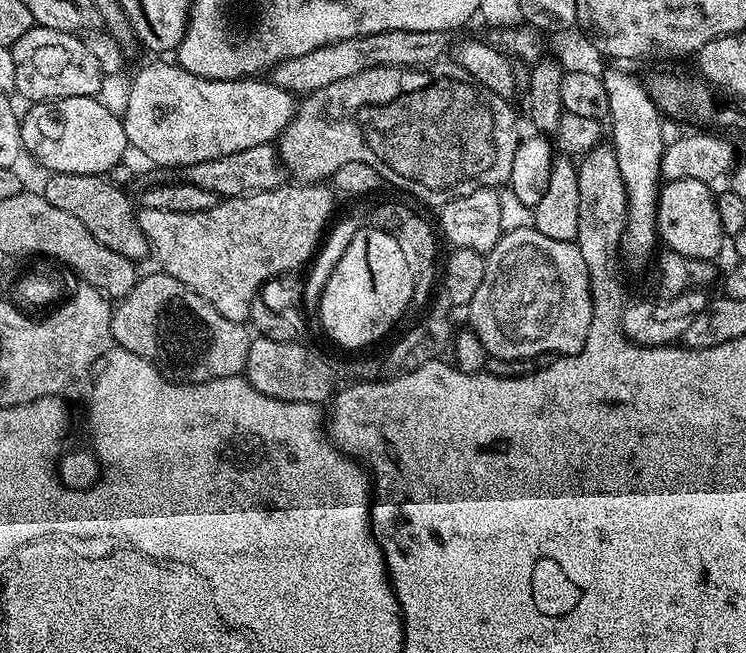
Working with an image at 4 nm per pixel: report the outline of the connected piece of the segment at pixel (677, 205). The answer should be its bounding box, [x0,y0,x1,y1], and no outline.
[656,178,726,261]

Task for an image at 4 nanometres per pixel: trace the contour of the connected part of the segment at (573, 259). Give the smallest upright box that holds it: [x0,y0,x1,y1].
[466,229,592,361]

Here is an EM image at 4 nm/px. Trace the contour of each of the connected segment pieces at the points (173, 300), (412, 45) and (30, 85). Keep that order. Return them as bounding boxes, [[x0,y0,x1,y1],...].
[[112,270,251,384],[270,30,449,94],[11,26,106,102]]

